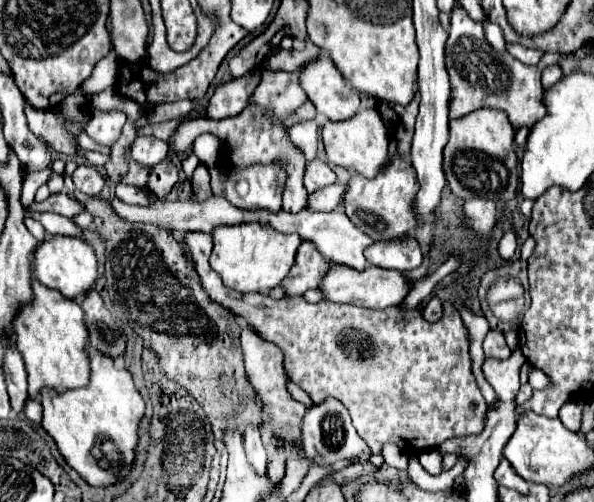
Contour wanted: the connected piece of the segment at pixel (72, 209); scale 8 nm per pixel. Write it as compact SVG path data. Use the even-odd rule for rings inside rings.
M60 193L60 195L50 195L42 203L34 201L28 207L28 211L30 213L36 213L36 211L52 211L52 213L58 213L58 215L64 215L64 217L74 217L80 211L84 211L84 207L76 199L70 199L66 193Z

